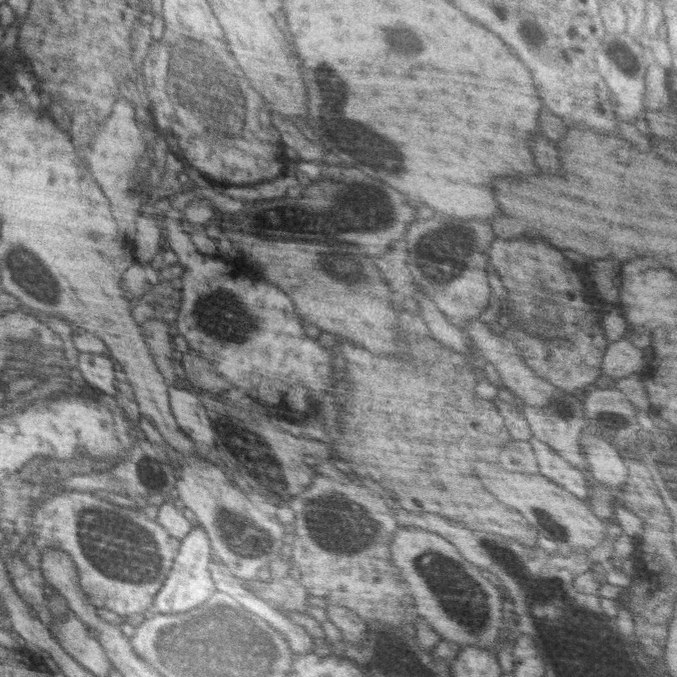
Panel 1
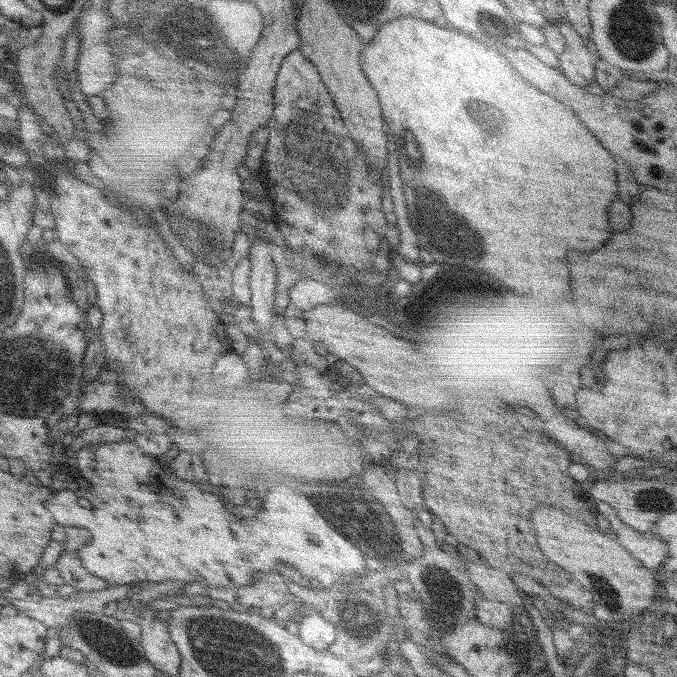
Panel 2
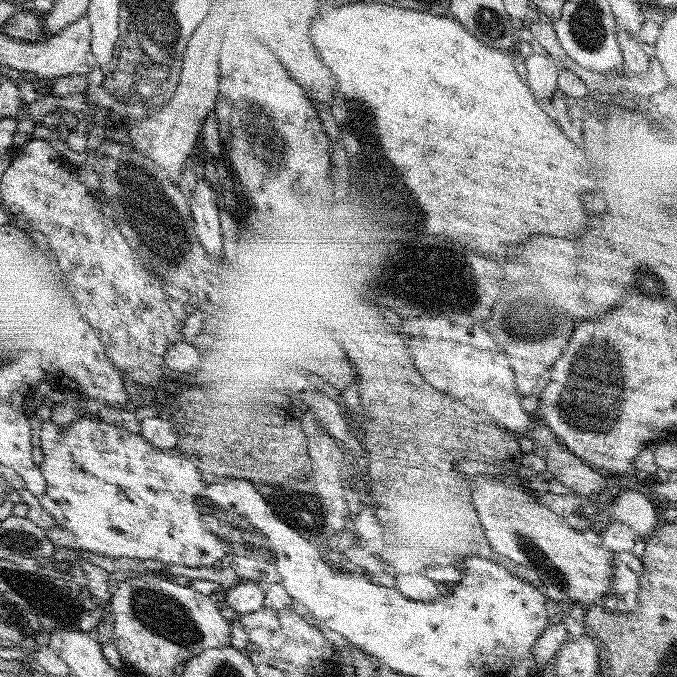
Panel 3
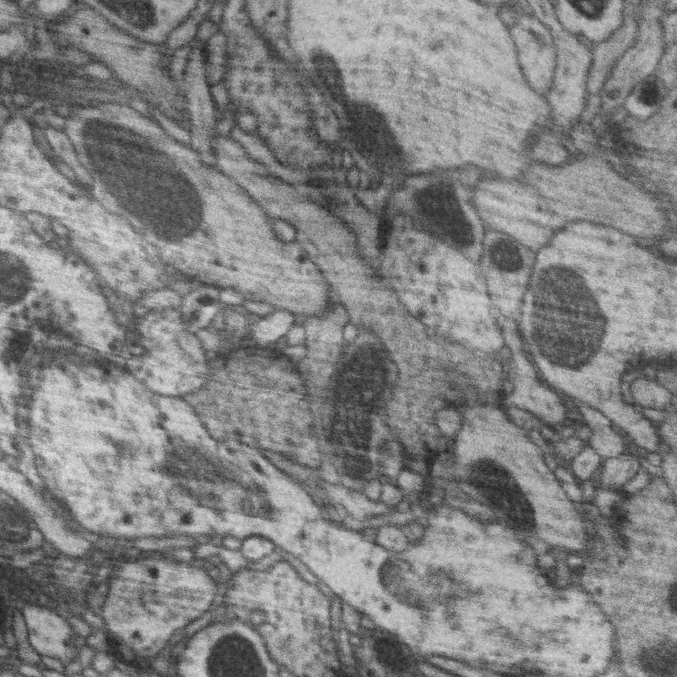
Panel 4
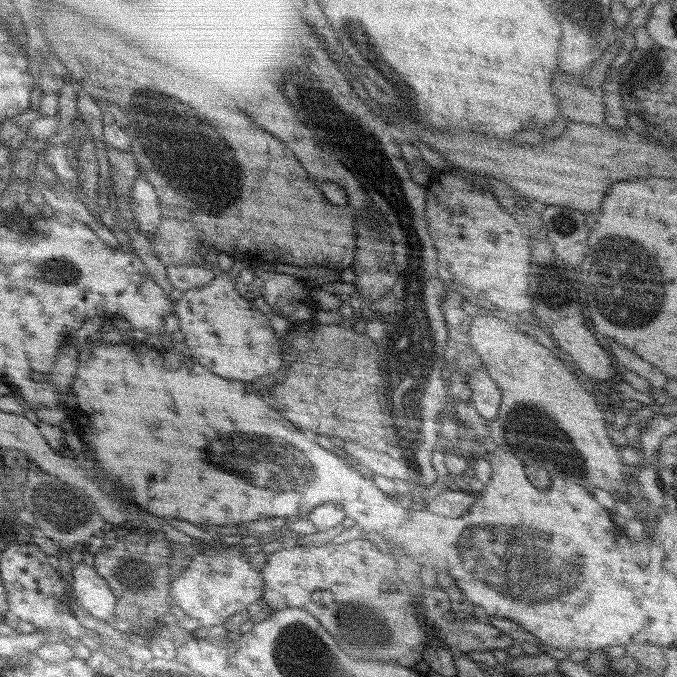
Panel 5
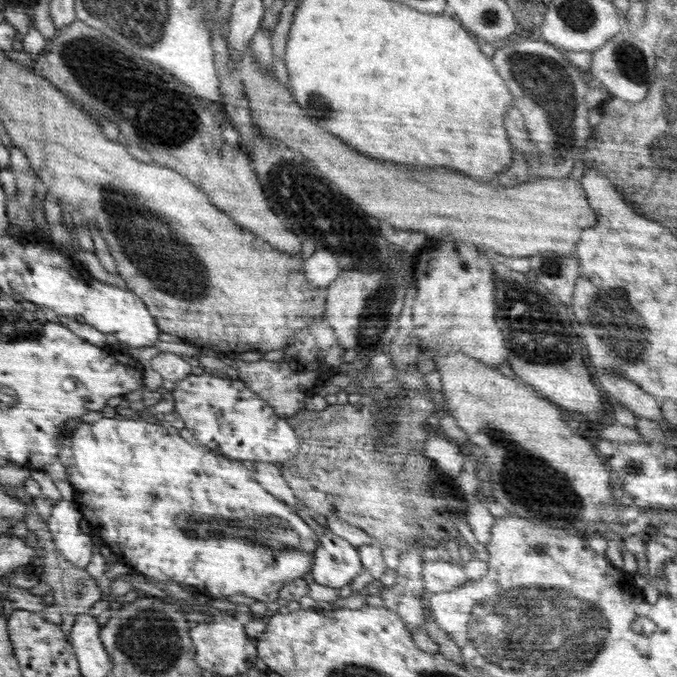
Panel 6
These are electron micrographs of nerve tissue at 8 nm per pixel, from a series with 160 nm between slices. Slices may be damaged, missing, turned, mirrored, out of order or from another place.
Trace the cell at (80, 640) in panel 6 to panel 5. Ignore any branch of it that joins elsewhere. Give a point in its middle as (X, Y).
(91, 591)

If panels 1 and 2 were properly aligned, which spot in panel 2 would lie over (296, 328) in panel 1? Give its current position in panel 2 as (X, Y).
(399, 412)

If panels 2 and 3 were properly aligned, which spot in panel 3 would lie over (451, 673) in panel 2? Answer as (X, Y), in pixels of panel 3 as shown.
(381, 663)

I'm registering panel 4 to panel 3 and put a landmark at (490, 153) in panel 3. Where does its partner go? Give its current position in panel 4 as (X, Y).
(473, 101)

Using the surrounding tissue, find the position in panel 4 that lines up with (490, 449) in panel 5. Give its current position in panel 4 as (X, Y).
(431, 482)

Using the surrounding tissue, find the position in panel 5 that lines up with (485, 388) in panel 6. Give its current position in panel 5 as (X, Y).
(495, 323)

